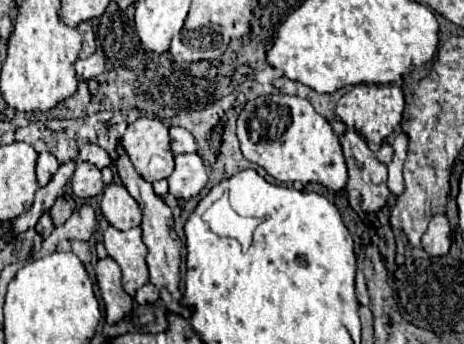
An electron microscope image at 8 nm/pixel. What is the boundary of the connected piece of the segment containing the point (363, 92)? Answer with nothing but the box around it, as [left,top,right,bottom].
[335,84,405,144]

